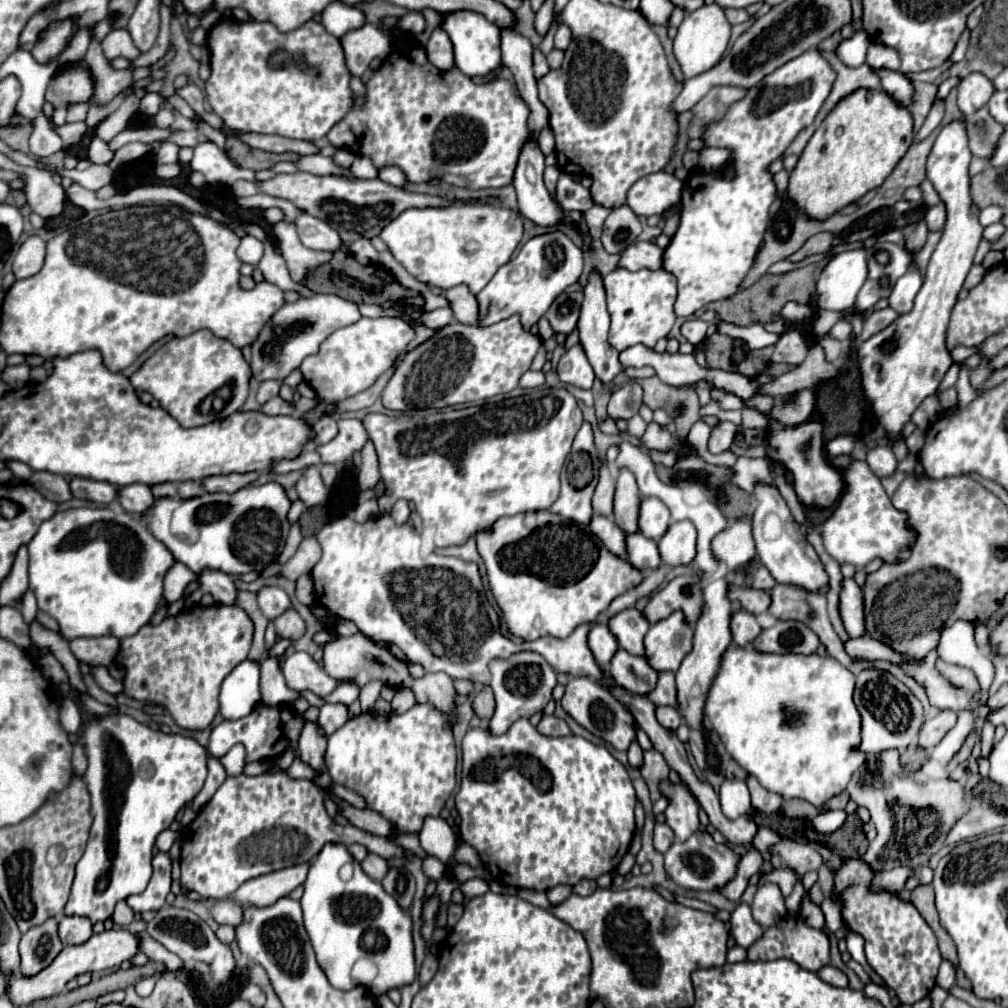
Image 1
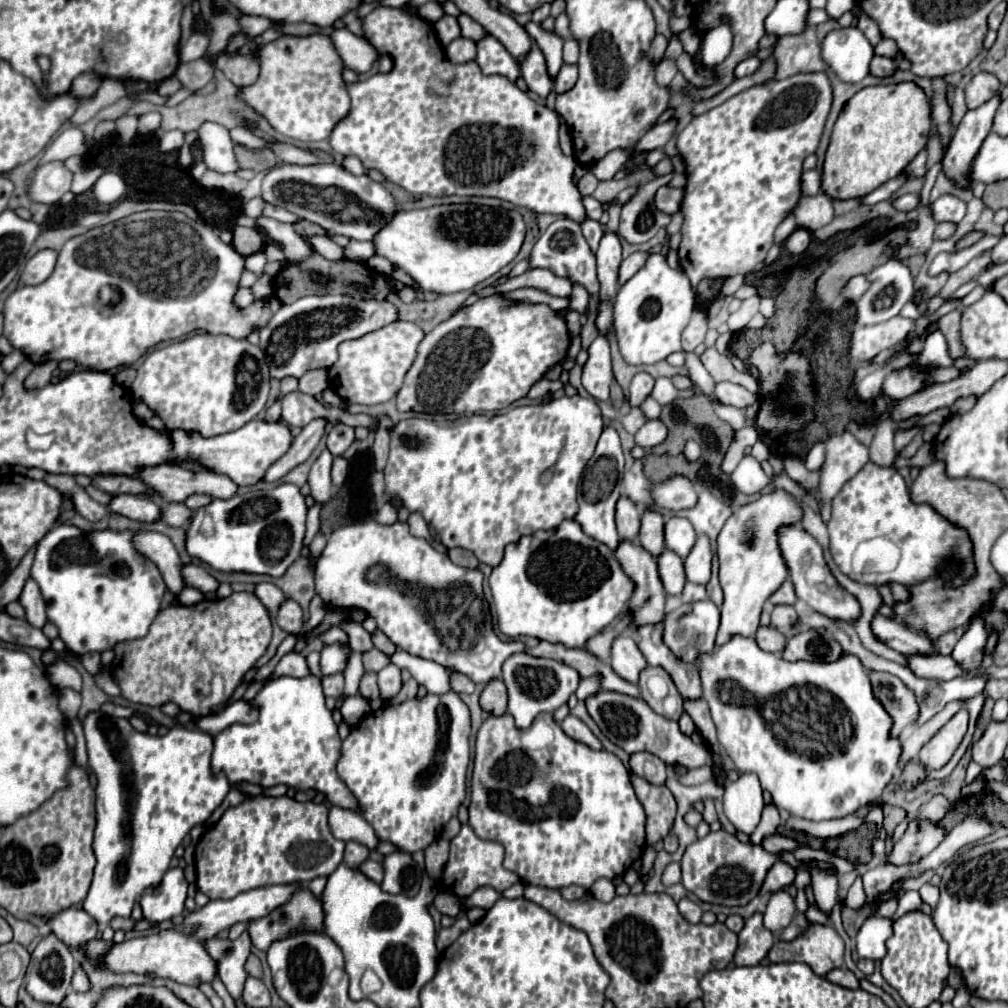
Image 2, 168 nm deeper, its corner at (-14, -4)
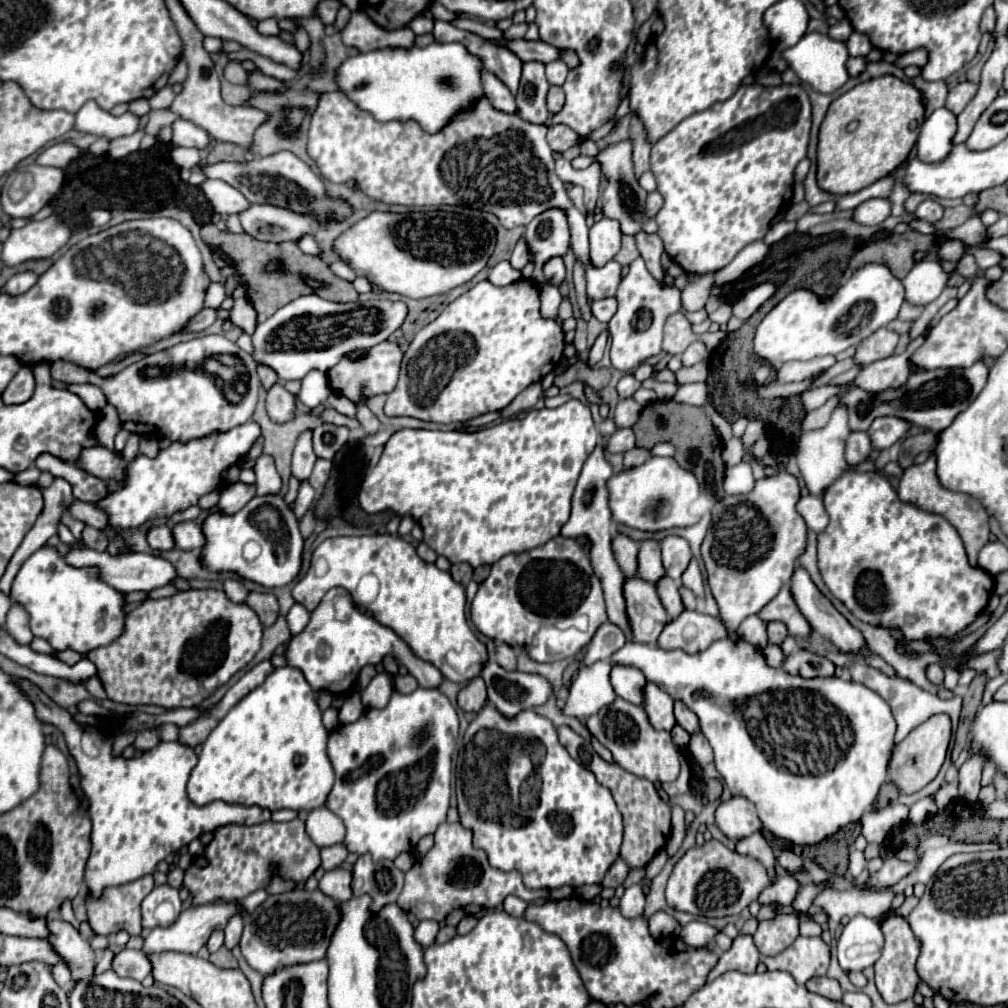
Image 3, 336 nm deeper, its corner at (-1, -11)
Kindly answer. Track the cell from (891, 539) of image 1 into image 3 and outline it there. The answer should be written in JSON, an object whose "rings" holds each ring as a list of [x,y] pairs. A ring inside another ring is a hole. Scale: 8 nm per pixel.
{"rings":[[[844,471],[824,493],[824,507],[826,513],[830,515],[830,523],[828,527],[818,535],[818,569],[822,573],[822,579],[826,583],[826,587],[832,591],[832,595],[836,599],[840,599],[850,611],[854,611],[854,615],[858,615],[858,619],[866,621],[866,623],[878,623],[882,627],[898,627],[908,639],[926,639],[926,637],[938,637],[938,635],[958,635],[962,629],[966,629],[976,617],[978,613],[986,607],[992,591],[994,591],[994,579],[978,569],[978,567],[970,567],[968,559],[966,559],[966,551],[962,545],[962,539],[958,535],[958,531],[940,515],[928,513],[916,505],[904,503],[898,499],[896,491],[892,489],[892,485],[888,483],[886,477],[882,477],[880,473],[860,473],[860,471]],[[854,563],[860,563],[858,573],[852,573]]]}

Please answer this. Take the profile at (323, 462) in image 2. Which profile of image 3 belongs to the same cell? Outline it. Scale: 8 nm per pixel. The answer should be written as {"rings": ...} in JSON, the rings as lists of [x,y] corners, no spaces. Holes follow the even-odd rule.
{"rings":[[[306,431],[298,437],[298,443],[294,447],[294,457],[292,457],[292,475],[298,481],[308,481],[316,463],[316,453],[312,451],[312,433]]]}

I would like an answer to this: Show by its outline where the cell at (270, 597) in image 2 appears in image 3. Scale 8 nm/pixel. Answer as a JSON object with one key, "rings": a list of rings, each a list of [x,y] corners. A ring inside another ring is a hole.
{"rings":[[[226,579],[226,581],[224,581],[224,593],[226,593],[234,603],[244,603],[250,591],[248,591],[240,581],[236,581],[236,579]]]}

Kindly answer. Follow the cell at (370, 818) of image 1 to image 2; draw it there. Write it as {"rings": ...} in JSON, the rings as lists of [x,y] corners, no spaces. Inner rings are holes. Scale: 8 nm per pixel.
{"rings":[[[317,676],[275,678],[257,692],[251,704],[259,710],[257,722],[235,722],[215,736],[211,756],[213,774],[223,772],[231,786],[249,782],[259,784],[261,788],[285,784],[297,792],[311,788],[325,794],[335,806],[359,810],[357,800],[335,772],[341,756],[341,738],[337,734],[337,724],[333,722],[331,710],[325,706],[321,680]]]}

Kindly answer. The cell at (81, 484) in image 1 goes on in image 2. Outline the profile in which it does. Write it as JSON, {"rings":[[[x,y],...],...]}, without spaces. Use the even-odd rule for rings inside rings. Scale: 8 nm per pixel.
{"rings":[[[131,494],[115,496],[109,506],[117,514],[123,514],[127,518],[133,518],[133,520],[139,520],[139,522],[147,522],[147,524],[161,520],[161,512],[163,512],[161,506],[157,506],[155,502],[139,498],[139,496],[131,496]]]}

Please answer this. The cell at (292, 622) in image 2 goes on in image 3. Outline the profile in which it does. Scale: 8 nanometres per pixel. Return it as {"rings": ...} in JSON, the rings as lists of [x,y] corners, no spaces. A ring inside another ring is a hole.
{"rings":[[[250,593],[246,605],[250,605],[256,611],[264,627],[274,625],[274,621],[278,619],[278,601],[272,593]]]}

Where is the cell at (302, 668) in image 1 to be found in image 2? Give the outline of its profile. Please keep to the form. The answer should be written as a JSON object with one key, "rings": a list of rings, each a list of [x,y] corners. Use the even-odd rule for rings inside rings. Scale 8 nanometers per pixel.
{"rings":[[[289,652],[289,654],[285,654],[285,656],[277,662],[277,666],[275,666],[275,670],[269,674],[267,682],[271,682],[273,678],[279,678],[279,676],[303,678],[303,676],[307,676],[307,674],[309,674],[309,668],[307,668],[305,656],[301,656],[301,654],[297,654],[297,652]]]}

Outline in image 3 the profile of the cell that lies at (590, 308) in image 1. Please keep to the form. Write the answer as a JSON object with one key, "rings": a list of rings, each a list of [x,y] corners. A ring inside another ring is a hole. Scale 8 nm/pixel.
{"rings":[[[602,217],[590,227],[590,263],[592,267],[604,267],[620,251],[620,227],[614,219]]]}

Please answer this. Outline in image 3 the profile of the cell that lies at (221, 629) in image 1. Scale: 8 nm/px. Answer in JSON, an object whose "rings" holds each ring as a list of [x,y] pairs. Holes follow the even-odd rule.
{"rings":[[[192,589],[192,591],[180,591],[178,595],[168,599],[144,601],[138,609],[126,615],[126,631],[114,643],[98,647],[90,651],[86,657],[96,665],[98,669],[96,675],[100,677],[108,699],[116,703],[158,705],[164,709],[190,707],[194,705],[196,697],[186,699],[180,693],[180,683],[184,683],[190,677],[202,677],[208,673],[214,673],[220,685],[226,683],[234,673],[238,673],[252,661],[252,657],[260,649],[262,629],[264,627],[258,615],[246,603],[230,601],[224,591]]]}

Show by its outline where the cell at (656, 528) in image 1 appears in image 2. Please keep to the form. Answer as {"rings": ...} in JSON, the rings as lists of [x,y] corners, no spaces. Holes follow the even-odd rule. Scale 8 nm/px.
{"rings":[[[675,516],[665,522],[665,546],[677,552],[681,558],[685,558],[687,552],[691,552],[695,544],[695,536],[697,534],[693,532],[693,526],[687,518]]]}

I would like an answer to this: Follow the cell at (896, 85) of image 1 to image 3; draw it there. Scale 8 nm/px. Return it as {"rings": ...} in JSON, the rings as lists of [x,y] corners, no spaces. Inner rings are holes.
{"rings":[[[850,57],[846,67],[850,71],[850,77],[858,77],[866,69],[866,59],[864,57]]]}

